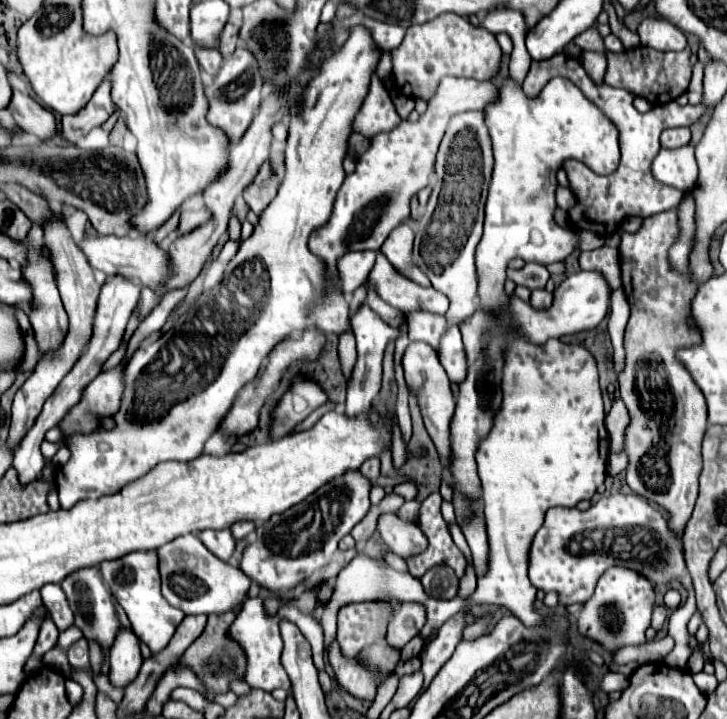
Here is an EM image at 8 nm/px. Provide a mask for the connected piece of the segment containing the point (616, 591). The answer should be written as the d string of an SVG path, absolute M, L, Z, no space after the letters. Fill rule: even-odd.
M614 566L600 576L596 592L584 604L578 618L578 630L580 634L598 640L610 652L616 652L628 644L644 644L646 642L644 632L650 626L652 608L654 608L652 584L630 568Z

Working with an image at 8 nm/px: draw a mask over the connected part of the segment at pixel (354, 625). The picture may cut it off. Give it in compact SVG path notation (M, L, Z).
M358 602L338 612L338 642L346 656L356 656L362 648L384 642L386 624L392 614L390 604Z

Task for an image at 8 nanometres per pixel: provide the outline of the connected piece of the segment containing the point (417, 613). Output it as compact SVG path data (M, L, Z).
M404 602L388 624L388 644L402 650L426 624L426 608L422 604Z

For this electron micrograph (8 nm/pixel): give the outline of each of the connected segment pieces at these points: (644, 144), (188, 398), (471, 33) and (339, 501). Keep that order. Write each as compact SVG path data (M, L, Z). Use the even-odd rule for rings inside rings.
M556 54L548 60L540 60L540 62L532 62L530 72L522 84L526 96L534 98L538 96L538 92L548 84L550 78L554 76L562 76L568 78L570 82L574 82L582 94L596 104L612 124L616 124L618 128L618 138L620 138L620 152L622 152L622 160L620 166L614 174L610 176L598 176L596 172L588 170L588 166L584 166L578 160L566 160L562 164L562 168L566 170L568 176L568 188L572 190L576 204L574 208L568 210L570 222L574 228L578 230L588 230L594 232L602 238L606 238L608 234L612 234L618 224L626 218L626 216L652 216L664 210L670 210L674 206L678 206L678 200L682 200L682 190L678 188L666 188L664 184L658 184L658 180L654 180L652 172L650 172L650 162L654 160L654 156L660 150L660 132L664 128L674 128L674 126L690 126L694 124L704 112L706 112L706 104L686 104L681 106L676 102L669 102L658 105L658 111L651 111L651 114L640 114L634 106L632 100L634 96L628 90L622 88L610 88L606 84L596 86L590 76L584 72L584 68L580 66L580 62L568 54Z
M352 26L348 32L350 34L346 44L342 44L342 48L338 48L330 60L324 60L322 72L318 72L318 76L314 76L314 80L310 80L306 86L306 96L302 96L302 112L298 112L298 116L294 116L290 122L286 174L278 188L278 196L260 216L254 234L240 244L238 254L226 266L220 286L216 286L212 292L212 302L192 304L190 310L174 322L168 334L158 340L160 350L156 350L156 344L150 350L144 344L134 352L126 368L126 392L120 412L114 416L116 426L112 430L74 434L70 438L68 448L72 450L72 456L66 466L60 468L62 474L56 474L60 508L68 510L80 500L114 494L128 482L148 474L160 462L186 462L198 458L202 454L204 442L218 430L222 416L226 416L226 412L232 408L240 388L256 378L270 350L292 330L318 328L336 336L352 330L348 302L340 292L340 284L326 284L326 268L322 268L322 260L318 260L318 256L314 256L314 252L308 248L310 232L326 224L330 218L334 196L346 176L342 160L348 150L354 116L358 114L358 108L362 108L362 96L366 96L370 76L374 74L382 56L382 48L374 44L374 38L366 28Z
M440 14L426 24L414 24L410 30L406 30L402 44L390 54L396 88L408 98L422 98L426 102L436 94L436 88L444 76L492 80L500 72L502 56L492 32L482 26L472 26L466 18L456 14Z
M346 472L346 476L338 476L338 480L330 480L330 484L318 488L318 492L308 496L302 504L260 524L256 528L256 540L242 554L242 572L272 592L294 588L310 578L330 562L332 554L338 550L340 538L350 534L350 530L366 516L370 508L370 486L372 482L360 472Z

